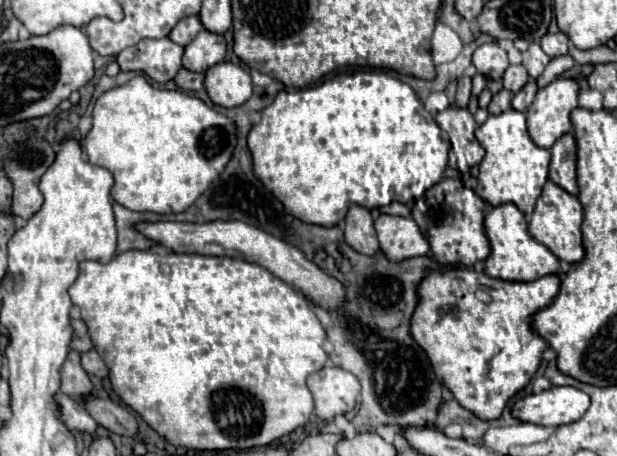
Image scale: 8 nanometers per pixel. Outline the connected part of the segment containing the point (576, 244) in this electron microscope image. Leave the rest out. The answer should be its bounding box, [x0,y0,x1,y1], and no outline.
[528,181,584,263]

